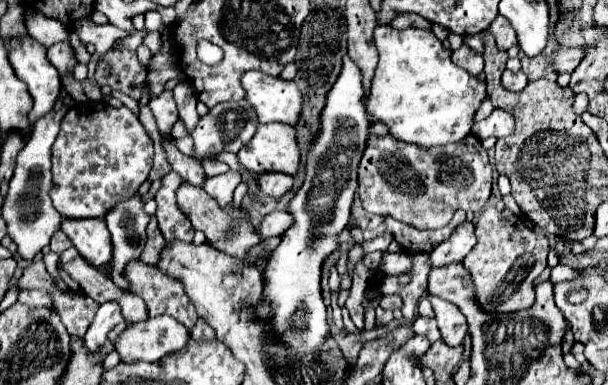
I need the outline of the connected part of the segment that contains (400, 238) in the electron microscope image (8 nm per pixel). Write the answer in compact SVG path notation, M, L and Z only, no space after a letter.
M457 210L457 214L453 214L453 218L449 220L447 226L443 226L441 230L417 230L415 226L397 222L393 218L385 218L387 228L395 234L395 240L401 244L403 250L415 250L415 252L431 252L437 244L441 244L445 238L449 238L449 234L453 232L455 226L459 226L465 218L463 210Z

